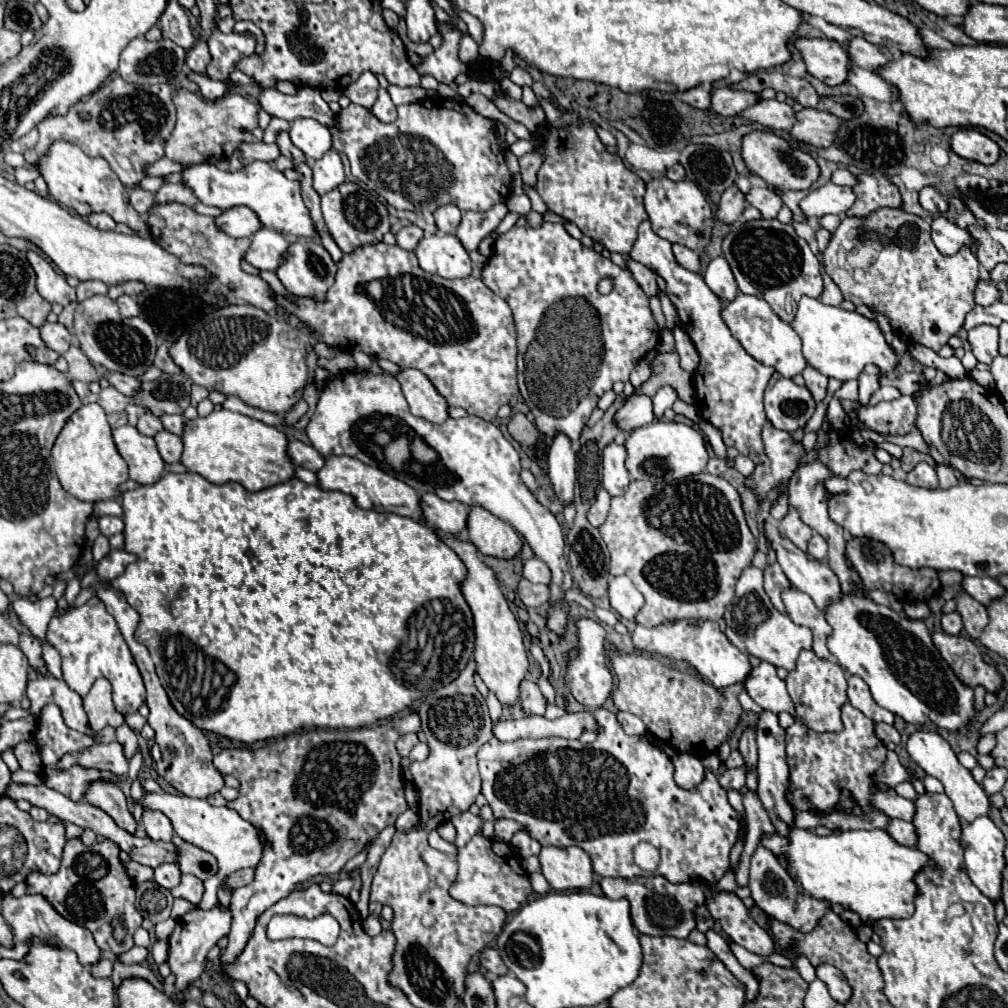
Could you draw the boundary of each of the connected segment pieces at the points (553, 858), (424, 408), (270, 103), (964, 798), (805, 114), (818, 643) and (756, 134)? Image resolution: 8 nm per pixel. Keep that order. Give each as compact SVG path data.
M544 846L538 854L542 874L554 890L588 890L594 880L590 856L576 846Z
M402 370L394 376L400 382L414 416L426 418L434 424L444 424L450 418L448 402L436 392L434 384L420 370Z
M304 86L296 96L282 94L278 88L262 88L258 94L258 102L270 116L284 118L288 122L294 122L298 118L312 118L328 128L338 128L338 118L322 100L318 88Z
M918 730L910 736L908 740L908 754L912 756L912 760L930 776L938 778L942 784L944 784L944 790L946 790L946 796L952 800L954 808L956 808L956 814L960 816L960 820L964 822L974 822L978 816L990 816L990 800L988 800L988 794L982 790L982 786L972 778L970 770L966 770L956 754L950 750L948 742L936 734L936 732L924 732L924 730Z
M804 108L798 112L798 124L794 124L790 134L804 144L828 148L838 138L840 128L842 128L840 118L828 112L818 112L814 108Z
M788 590L784 592L782 596L784 604L786 604L786 610L788 610L788 616L794 624L800 624L800 626L808 626L814 634L814 654L822 660L830 660L832 654L830 650L826 648L826 640L828 636L832 634L832 626L824 620L824 614L816 608L816 604L812 602L812 598L800 590Z
M754 130L742 138L742 160L750 174L760 176L768 186L780 190L810 190L820 178L818 162L802 148L792 148L792 142L772 130Z

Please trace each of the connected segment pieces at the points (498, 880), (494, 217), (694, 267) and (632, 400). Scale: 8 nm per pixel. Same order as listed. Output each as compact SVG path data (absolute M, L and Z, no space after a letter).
M474 836L464 848L458 850L458 878L452 884L450 894L464 904L502 906L502 910L510 914L526 902L532 888L528 874L520 866L520 854L512 846L500 840L484 840L482 836Z
M504 202L494 204L486 212L464 212L462 222L456 230L456 236L460 238L464 248L468 248L468 252L476 250L480 240L484 236L488 236L500 224L500 220L506 216L506 212L508 212L508 208Z
M674 244L672 250L674 250L674 256L676 256L678 264L682 264L686 270L690 270L690 272L700 272L702 270L700 256L694 250L690 250L686 246L680 246L680 244Z
M632 394L630 398L626 398L624 406L618 408L614 414L614 424L622 432L632 432L652 422L654 422L652 400L642 394Z

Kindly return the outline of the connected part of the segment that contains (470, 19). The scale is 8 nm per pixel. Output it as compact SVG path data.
M452 2L451 6L453 10L458 14L458 16L467 24L468 33L478 42L478 45L481 44L483 40L484 29L482 23L474 16L468 14L465 11L459 10Z

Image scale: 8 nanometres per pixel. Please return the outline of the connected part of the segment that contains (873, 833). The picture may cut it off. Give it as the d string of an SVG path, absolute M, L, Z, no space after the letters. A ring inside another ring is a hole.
M790 828L788 836L762 834L760 844L776 858L786 856L786 868L796 882L814 898L842 904L856 912L864 924L880 918L908 918L914 910L914 876L926 864L932 864L916 848L896 844L884 830L848 830L840 834L818 836L814 830Z

